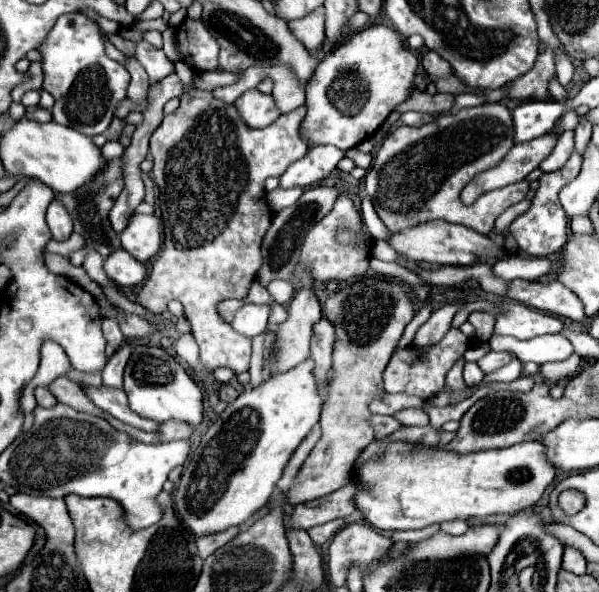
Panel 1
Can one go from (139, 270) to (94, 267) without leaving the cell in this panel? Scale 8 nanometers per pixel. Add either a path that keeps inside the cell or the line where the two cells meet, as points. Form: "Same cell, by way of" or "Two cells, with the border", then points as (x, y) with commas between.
Two cells, with the border (104, 259), (105, 274), (107, 275), (107, 278), (109, 278), (109, 280), (112, 280), (115, 284), (117, 284), (119, 289)

